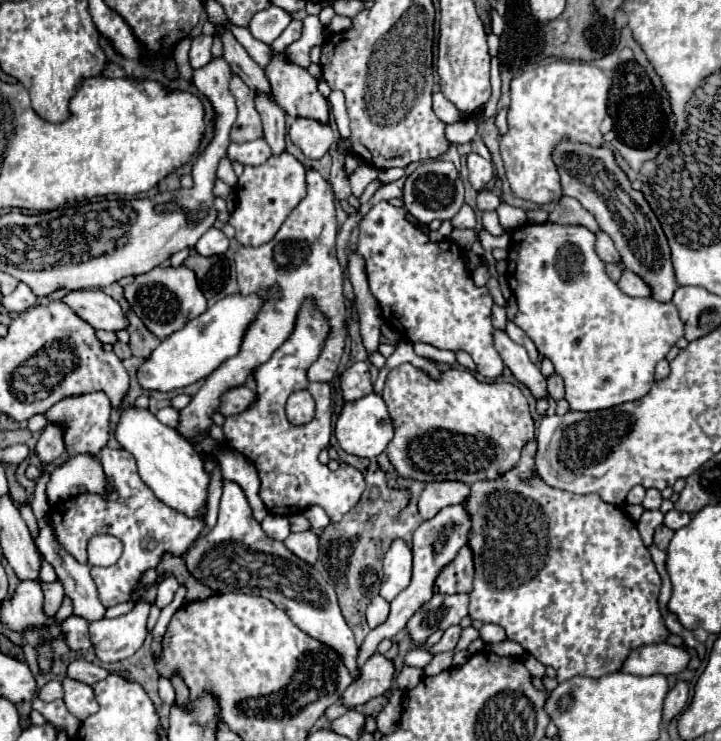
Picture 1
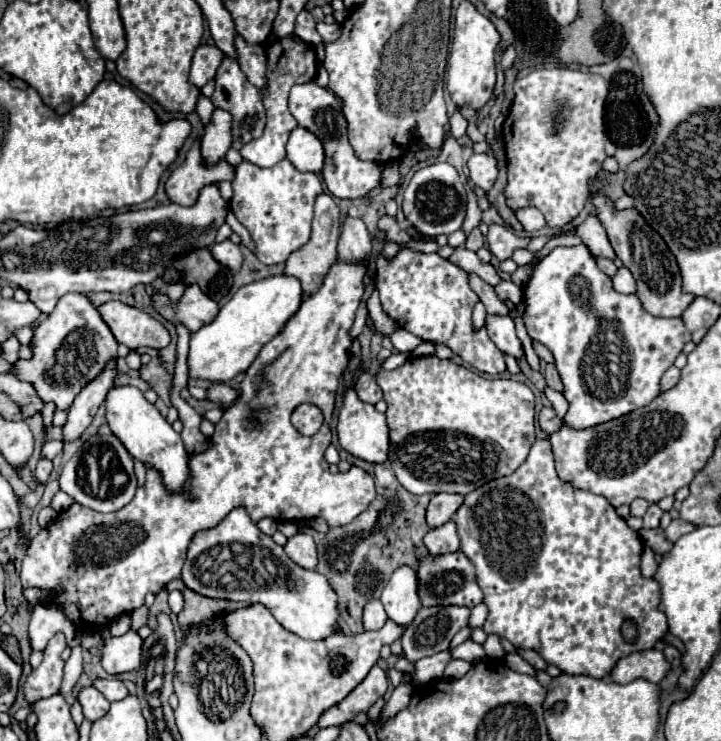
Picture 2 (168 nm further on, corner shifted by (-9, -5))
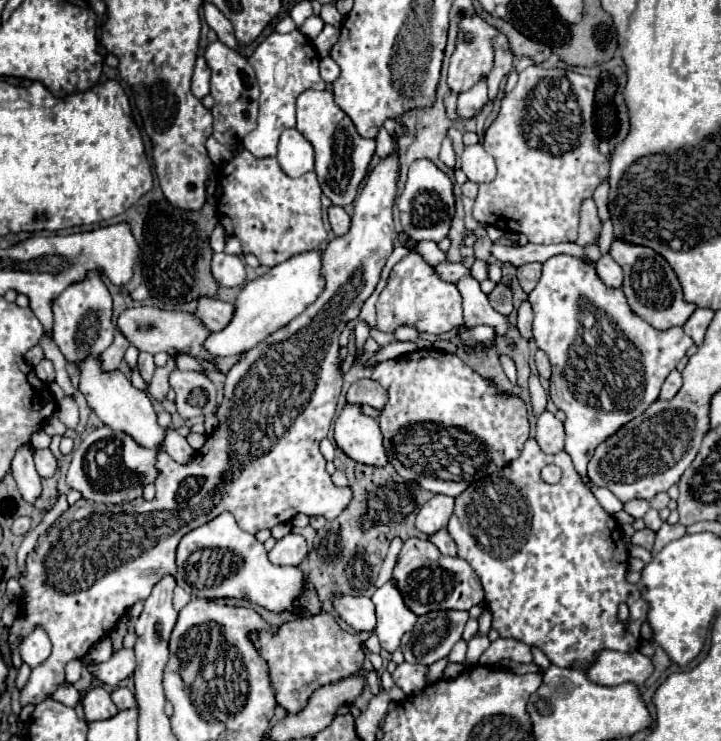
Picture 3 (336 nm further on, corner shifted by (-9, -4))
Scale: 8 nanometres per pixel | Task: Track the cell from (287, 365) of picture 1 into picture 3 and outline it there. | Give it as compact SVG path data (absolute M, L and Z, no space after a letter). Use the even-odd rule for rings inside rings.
M397 155L393 157L387 157L383 161L379 161L379 165L373 169L373 173L369 175L363 191L359 193L359 197L355 199L355 213L353 213L353 221L351 221L351 229L347 235L343 237L335 237L325 253L323 253L323 269L321 269L321 275L325 279L325 289L323 293L317 297L315 303L311 303L299 317L295 317L289 325L281 327L279 331L271 333L265 341L261 341L257 347L253 347L251 351L247 351L239 361L237 365L233 365L233 369L229 369L227 373L227 381L225 381L225 397L223 397L223 403L219 405L217 409L217 419L219 419L219 427L207 437L205 445L201 449L207 449L207 451L201 451L193 457L191 463L187 465L177 465L177 461L173 461L165 451L157 453L157 481L155 481L155 489L157 489L157 495L153 501L145 501L143 497L137 497L129 503L121 503L121 505L103 505L103 503L93 503L93 501L85 501L85 499L79 499L75 505L71 505L49 529L45 535L39 537L37 545L35 545L35 553L29 553L27 557L27 575L21 581L23 585L23 613L15 623L13 627L9 629L11 635L9 635L9 643L15 643L19 637L25 637L33 627L37 625L43 625L53 641L53 651L51 655L41 663L37 665L37 669L31 671L31 677L29 681L25 683L25 687L21 689L21 705L39 705L41 701L45 701L47 697L51 697L59 685L65 683L65 663L71 661L71 659L81 659L99 639L107 637L111 633L111 629L117 625L117 621L127 613L127 609L137 603L137 601L143 601L145 597L149 597L149 593L153 591L153 585L157 585L157 581L161 581L161 577L165 575L175 575L177 573L177 563L175 563L175 553L177 553L177 545L179 541L183 539L183 535L187 535L191 529L195 527L201 527L203 523L215 519L217 515L221 515L223 511L231 511L233 517L237 519L239 527L245 529L247 533L257 533L261 529L273 529L275 525L279 523L289 523L297 513L305 513L309 517L313 515L323 515L325 519L335 519L339 517L339 513L349 505L349 501L353 499L353 491L349 487L335 487L333 481L331 481L331 475L325 471L325 459L319 451L319 443L323 437L327 437L329 433L329 425L335 417L335 407L337 407L337 397L341 393L341 385L343 385L343 379L341 379L341 359L339 359L339 335L345 327L347 321L351 321L353 317L359 315L361 311L361 305L363 301L373 293L377 281L379 281L379 275L381 275L381 269L387 261L387 257L391 255L393 251L393 239L395 239L395 231L393 231L393 201L395 201L395 191L397 191L397 167L399 167L399 159Z

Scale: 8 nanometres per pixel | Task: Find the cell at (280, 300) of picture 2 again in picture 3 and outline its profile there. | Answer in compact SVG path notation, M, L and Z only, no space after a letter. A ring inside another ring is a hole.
M307 251L301 255L291 257L285 263L271 267L263 277L249 281L239 297L235 299L235 313L229 325L217 333L211 333L205 339L205 349L213 357L235 357L243 355L255 345L259 345L269 333L285 327L297 315L301 315L323 291L323 277L321 277L321 255L319 251Z

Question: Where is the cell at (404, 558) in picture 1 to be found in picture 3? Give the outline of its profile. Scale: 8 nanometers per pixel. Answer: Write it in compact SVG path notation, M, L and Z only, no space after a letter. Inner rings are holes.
M389 579L383 587L379 587L371 601L377 609L377 627L375 633L381 641L381 647L393 653L399 647L401 637L413 629L417 615L405 605L401 591L397 589L397 581Z

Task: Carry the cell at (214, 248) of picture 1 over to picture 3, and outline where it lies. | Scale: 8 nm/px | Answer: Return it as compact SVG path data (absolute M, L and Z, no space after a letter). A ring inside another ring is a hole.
M215 253L211 271L221 287L235 287L245 281L245 263L243 263L241 255Z

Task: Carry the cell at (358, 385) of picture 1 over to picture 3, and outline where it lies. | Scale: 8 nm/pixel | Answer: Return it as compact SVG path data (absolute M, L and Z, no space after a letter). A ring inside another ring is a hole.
M361 379L349 387L347 401L383 409L387 403L387 391L373 379Z

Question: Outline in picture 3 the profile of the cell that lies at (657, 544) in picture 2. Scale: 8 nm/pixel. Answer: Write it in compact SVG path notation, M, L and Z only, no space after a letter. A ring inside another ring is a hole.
M641 529L641 531L635 531L633 535L633 545L641 545L645 549L653 549L653 541L655 541L655 531L651 529Z

